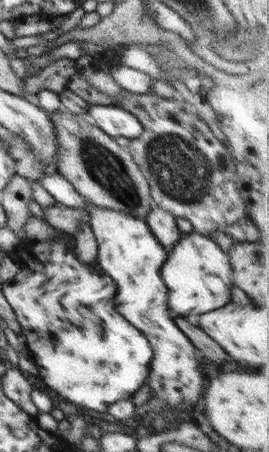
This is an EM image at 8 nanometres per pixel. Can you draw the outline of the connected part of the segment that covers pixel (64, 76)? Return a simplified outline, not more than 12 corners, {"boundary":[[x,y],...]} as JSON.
{"boundary":[[57,59],[24,81],[25,94],[62,93],[76,61]]}

